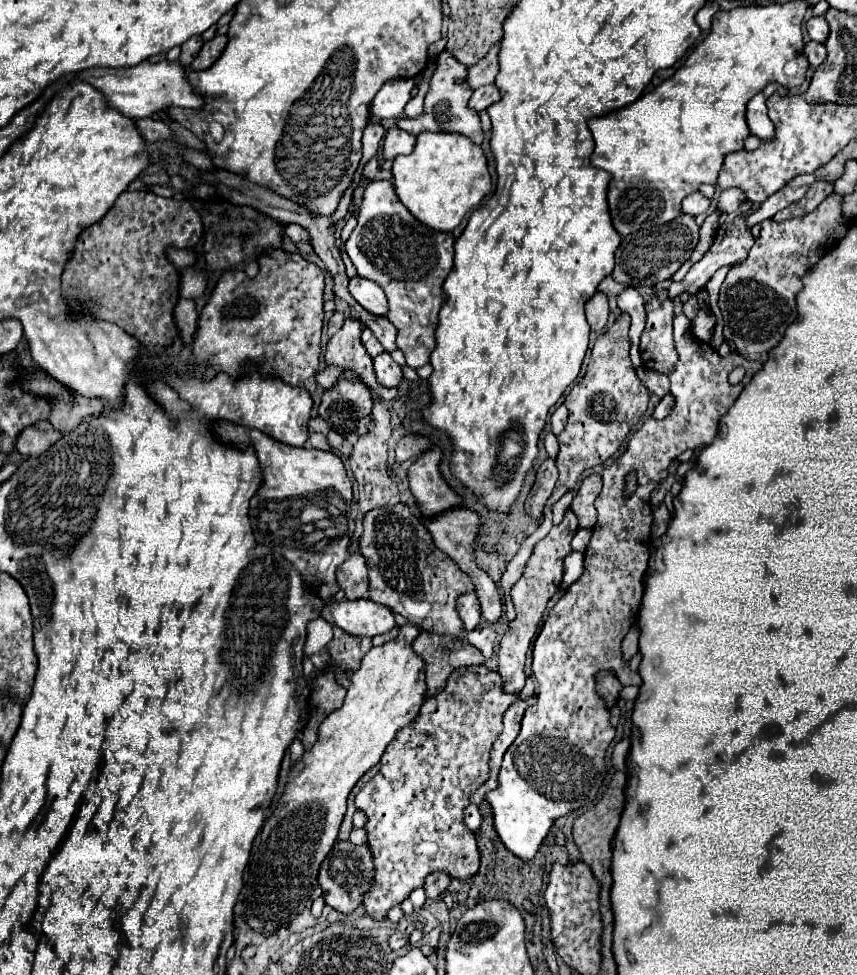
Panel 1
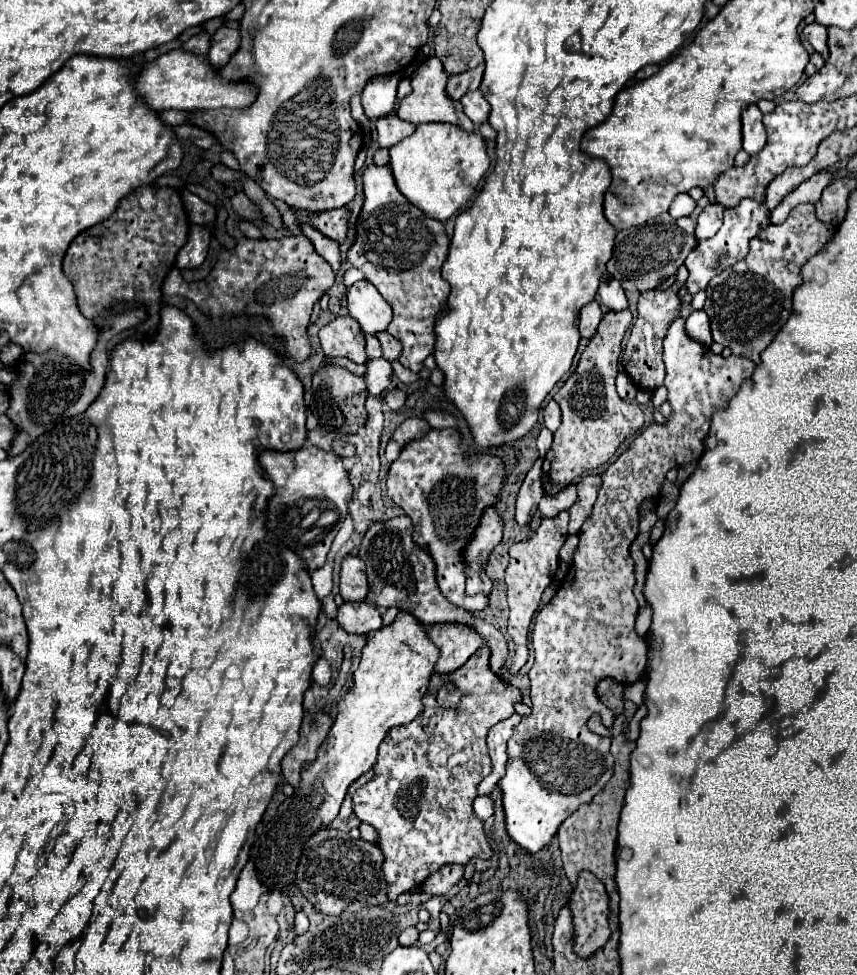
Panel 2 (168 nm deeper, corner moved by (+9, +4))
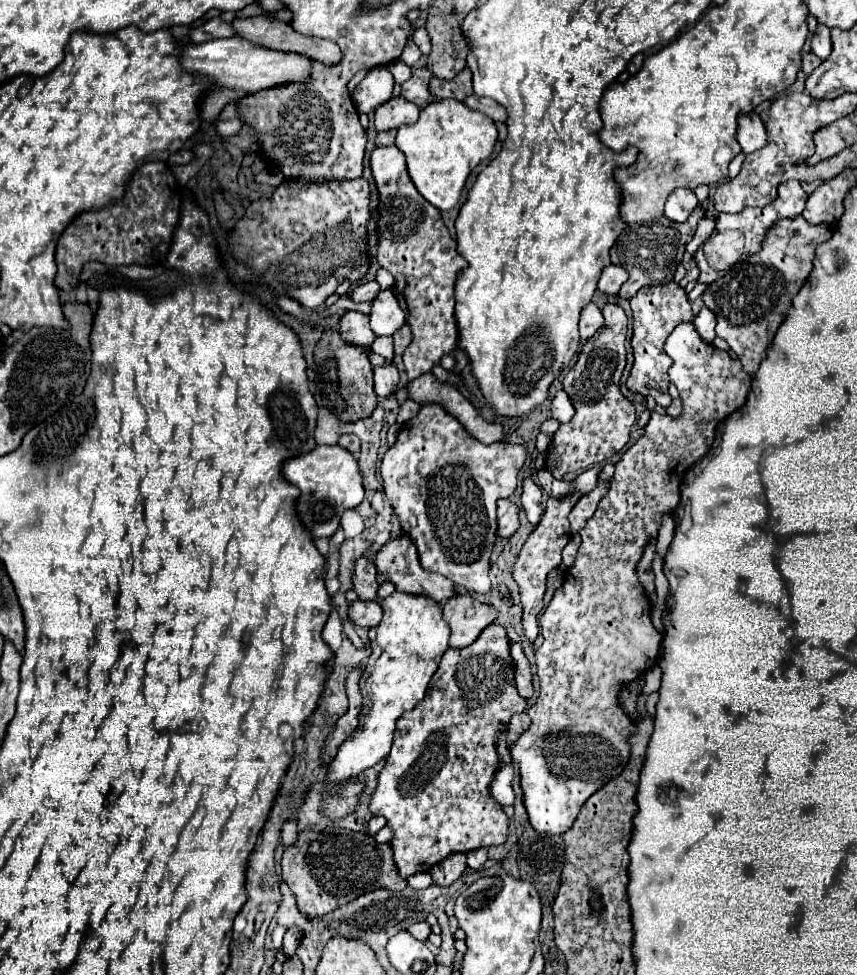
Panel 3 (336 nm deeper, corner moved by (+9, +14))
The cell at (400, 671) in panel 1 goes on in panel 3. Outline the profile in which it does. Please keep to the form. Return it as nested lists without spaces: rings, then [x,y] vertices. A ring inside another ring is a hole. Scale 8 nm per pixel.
[[[394,592],[380,600],[380,606],[384,616],[376,628],[370,628],[372,654],[360,682],[362,696],[364,700],[372,700],[372,706],[368,714],[360,718],[358,730],[354,730],[338,748],[338,754],[328,768],[330,782],[350,780],[388,756],[396,720],[426,696],[430,678],[436,672],[442,654],[448,650],[450,626],[442,618],[440,604],[432,598]]]

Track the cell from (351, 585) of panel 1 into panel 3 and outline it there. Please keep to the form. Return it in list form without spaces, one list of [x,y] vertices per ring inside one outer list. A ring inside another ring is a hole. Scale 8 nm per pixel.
[[[362,556],[356,562],[356,570],[354,570],[354,592],[362,598],[362,600],[376,600],[376,592],[378,592],[378,578],[376,578],[376,566]]]

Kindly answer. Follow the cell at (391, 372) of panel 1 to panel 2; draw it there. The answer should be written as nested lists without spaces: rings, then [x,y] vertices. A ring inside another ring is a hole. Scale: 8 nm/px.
[[[374,358],[366,362],[366,386],[372,396],[382,396],[386,394],[392,378],[392,366],[386,358]]]

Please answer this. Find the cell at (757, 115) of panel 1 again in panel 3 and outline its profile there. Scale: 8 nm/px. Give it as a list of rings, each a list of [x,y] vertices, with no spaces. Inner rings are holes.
[[[744,114],[742,118],[738,118],[736,140],[744,154],[764,148],[768,144],[768,136],[766,136],[766,128],[764,128],[764,122],[760,120],[760,116]]]

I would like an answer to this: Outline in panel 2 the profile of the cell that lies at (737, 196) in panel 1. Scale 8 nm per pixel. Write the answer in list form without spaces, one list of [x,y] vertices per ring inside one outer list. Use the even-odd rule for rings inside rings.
[[[710,202],[698,216],[698,224],[696,224],[696,238],[704,240],[710,238],[718,232],[718,228],[722,226],[722,218],[724,218],[724,204],[720,202]]]

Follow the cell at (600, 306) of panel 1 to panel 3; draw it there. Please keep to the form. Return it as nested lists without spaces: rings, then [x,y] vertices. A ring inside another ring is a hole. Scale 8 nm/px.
[[[590,302],[584,310],[582,310],[582,318],[580,318],[580,338],[582,340],[590,340],[604,324],[604,318],[602,318],[602,312],[600,308]]]

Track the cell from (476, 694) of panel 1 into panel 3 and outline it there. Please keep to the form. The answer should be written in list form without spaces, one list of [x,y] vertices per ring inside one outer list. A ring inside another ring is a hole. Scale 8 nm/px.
[[[490,624],[470,646],[448,648],[444,652],[444,658],[430,680],[426,698],[398,718],[394,744],[384,770],[378,776],[378,788],[372,796],[370,812],[374,816],[384,816],[388,820],[388,828],[394,832],[390,846],[402,878],[416,872],[428,872],[450,854],[496,846],[508,840],[508,816],[502,806],[492,800],[490,782],[498,770],[496,736],[500,726],[508,724],[514,714],[520,714],[526,708],[526,700],[520,698],[516,690],[514,670],[506,628]]]

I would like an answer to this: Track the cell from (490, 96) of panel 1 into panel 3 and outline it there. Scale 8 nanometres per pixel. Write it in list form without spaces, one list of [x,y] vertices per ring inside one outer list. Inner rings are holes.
[[[472,94],[470,98],[464,100],[464,104],[472,110],[478,110],[482,114],[486,114],[488,118],[492,118],[494,122],[506,122],[508,114],[506,114],[506,108],[502,104],[498,104],[494,98],[480,98],[476,94]]]

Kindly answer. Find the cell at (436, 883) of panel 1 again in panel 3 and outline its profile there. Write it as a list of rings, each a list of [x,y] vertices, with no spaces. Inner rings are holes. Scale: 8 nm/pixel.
[[[454,854],[442,860],[438,866],[434,866],[430,874],[438,886],[450,886],[464,874],[464,870],[466,870],[466,854]]]

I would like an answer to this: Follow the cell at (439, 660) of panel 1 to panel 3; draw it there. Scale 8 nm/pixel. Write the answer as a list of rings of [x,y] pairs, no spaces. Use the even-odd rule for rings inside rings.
[[[456,594],[456,598],[450,598],[444,608],[444,620],[450,624],[450,646],[452,648],[464,648],[470,646],[478,634],[490,626],[498,612],[492,604],[482,604],[474,600],[470,594]]]

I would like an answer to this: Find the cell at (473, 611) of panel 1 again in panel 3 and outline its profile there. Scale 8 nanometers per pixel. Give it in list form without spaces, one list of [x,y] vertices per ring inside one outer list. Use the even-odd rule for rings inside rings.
[[[424,404],[416,418],[400,426],[396,442],[386,450],[380,476],[384,494],[392,500],[394,512],[402,532],[416,544],[424,570],[442,574],[454,584],[464,586],[468,592],[486,594],[490,590],[490,556],[496,544],[496,502],[512,496],[516,490],[516,476],[526,460],[526,448],[510,442],[482,444],[472,438],[464,426],[444,410],[442,404]]]

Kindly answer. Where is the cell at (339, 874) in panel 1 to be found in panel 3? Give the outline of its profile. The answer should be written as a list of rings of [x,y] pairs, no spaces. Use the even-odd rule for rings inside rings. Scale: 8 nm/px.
[[[328,828],[326,832],[302,832],[292,848],[288,848],[282,856],[282,880],[288,884],[288,888],[296,894],[298,910],[306,918],[324,916],[338,906],[358,898],[358,894],[376,890],[376,888],[390,888],[390,890],[404,890],[408,886],[406,878],[402,878],[396,870],[394,858],[392,858],[392,846],[390,844],[378,844],[372,836],[362,832],[350,832],[344,828]]]

